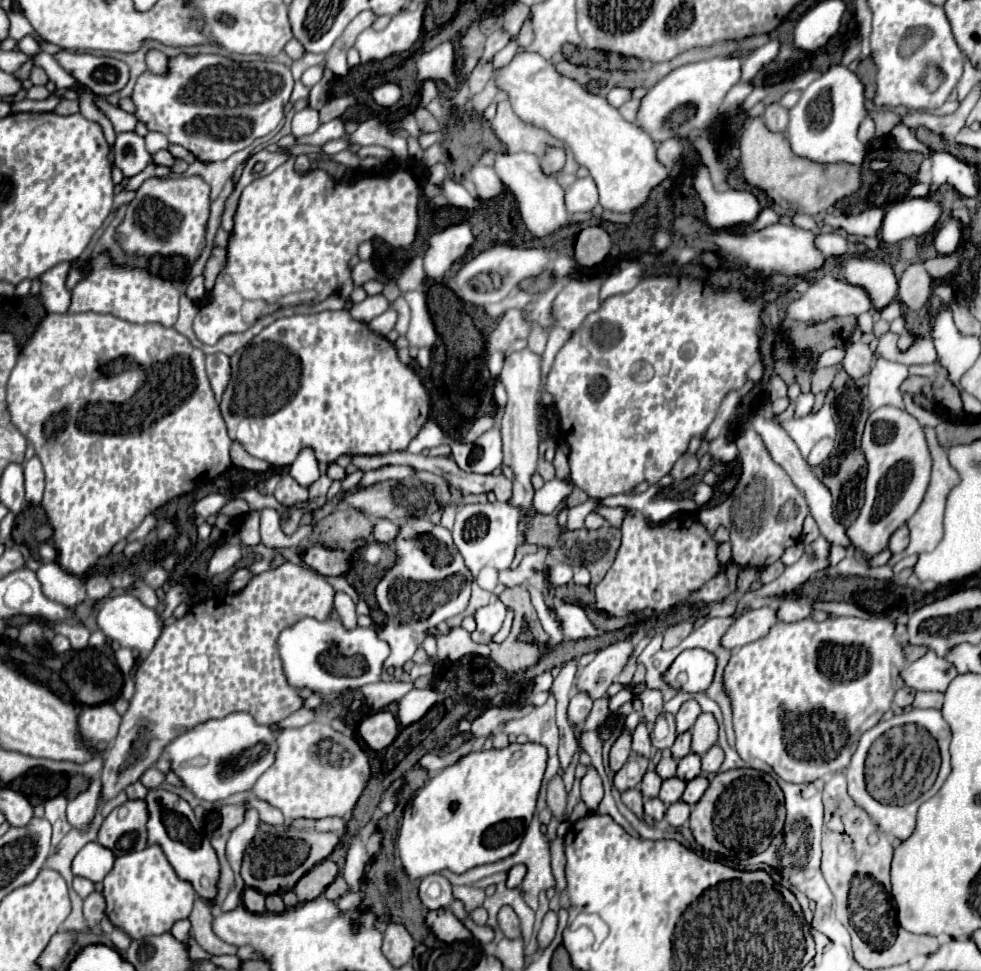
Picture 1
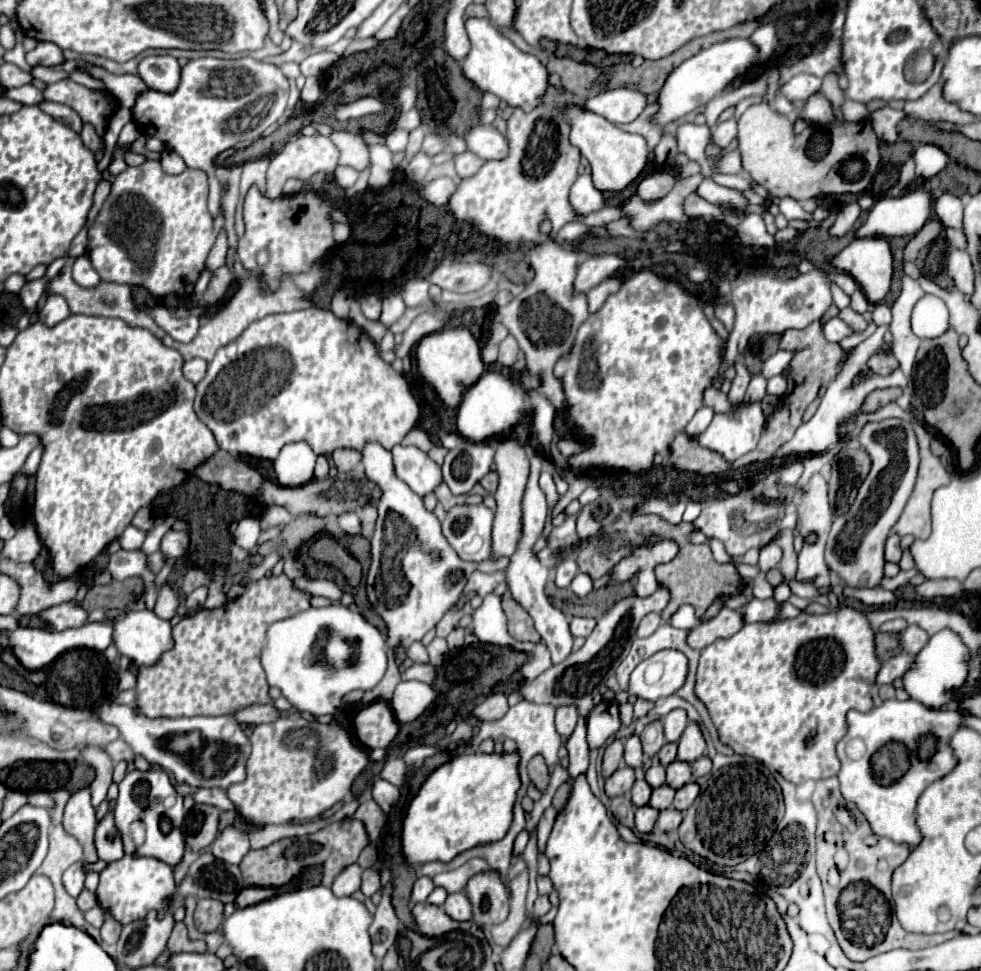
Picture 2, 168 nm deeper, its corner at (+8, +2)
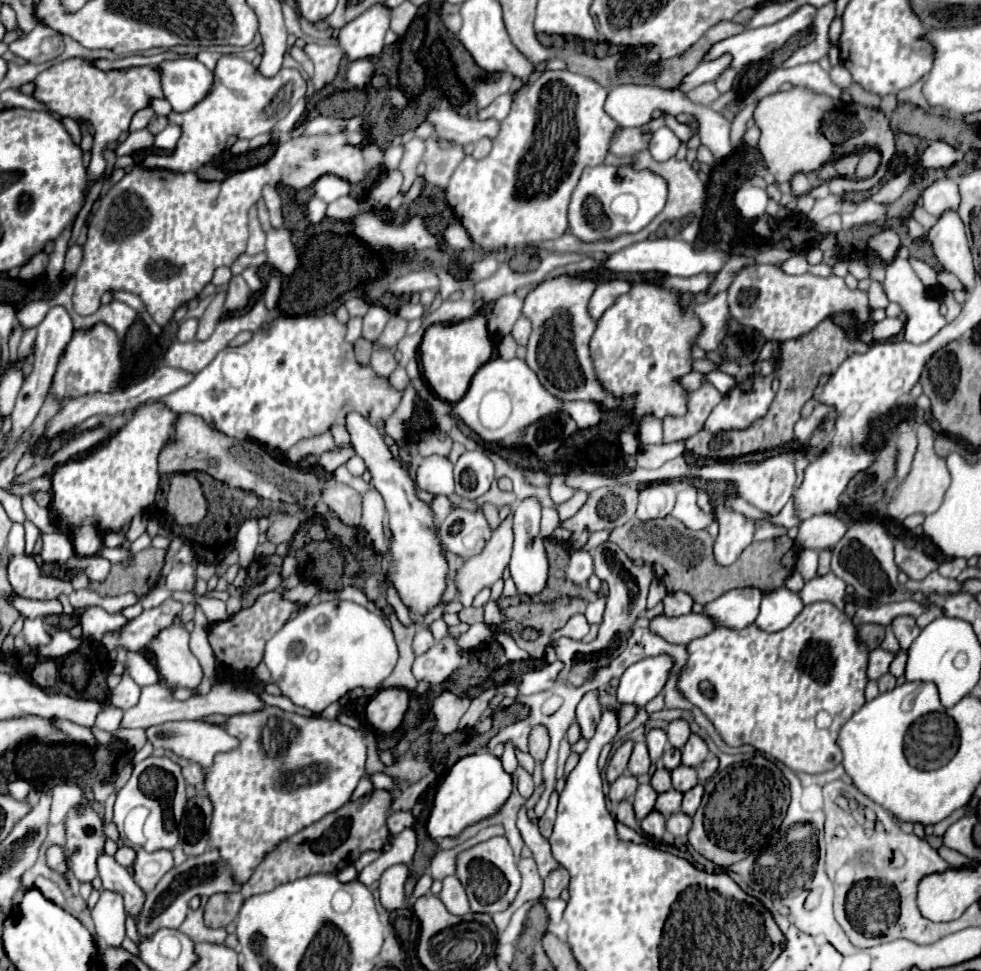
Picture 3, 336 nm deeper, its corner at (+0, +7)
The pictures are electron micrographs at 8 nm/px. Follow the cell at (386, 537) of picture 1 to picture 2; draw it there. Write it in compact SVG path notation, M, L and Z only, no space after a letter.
M344 512L338 516L338 526L346 532L346 534L360 534L360 518L356 516L356 512Z

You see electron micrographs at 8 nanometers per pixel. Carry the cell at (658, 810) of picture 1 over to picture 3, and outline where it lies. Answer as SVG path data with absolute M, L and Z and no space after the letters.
M650 811L650 813L642 819L640 827L642 827L644 833L652 835L654 839L662 839L662 835L664 835L664 823L666 823L666 819L664 819L664 815L662 815L660 811Z

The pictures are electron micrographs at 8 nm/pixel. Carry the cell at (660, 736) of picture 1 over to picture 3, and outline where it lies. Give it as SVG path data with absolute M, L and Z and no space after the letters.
M650 729L646 733L646 743L648 743L648 751L650 751L650 759L658 761L664 753L664 749L668 747L668 735L664 729Z

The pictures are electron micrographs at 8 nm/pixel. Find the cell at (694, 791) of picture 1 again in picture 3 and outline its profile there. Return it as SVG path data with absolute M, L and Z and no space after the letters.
M698 783L696 787L692 787L688 793L684 793L684 799L682 799L682 811L692 815L696 813L700 801L702 801L702 793L704 793L704 787Z

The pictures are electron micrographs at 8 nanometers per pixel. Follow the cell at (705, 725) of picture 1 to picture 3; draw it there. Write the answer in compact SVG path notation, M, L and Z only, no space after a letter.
M690 735L688 743L682 747L682 763L690 767L698 767L708 755L708 745L698 735Z

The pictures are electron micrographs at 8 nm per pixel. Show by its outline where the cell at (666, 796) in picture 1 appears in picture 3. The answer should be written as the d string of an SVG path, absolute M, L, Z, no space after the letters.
M670 789L670 791L658 795L656 811L664 813L664 817L670 817L672 813L680 811L680 803L682 803L682 793L676 791L676 789Z

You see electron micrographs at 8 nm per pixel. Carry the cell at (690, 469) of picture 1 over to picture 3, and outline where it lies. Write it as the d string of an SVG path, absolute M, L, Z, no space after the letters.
M828 317L824 319L816 329L806 333L804 337L790 339L780 343L780 369L778 369L778 379L780 379L780 389L776 393L774 403L770 405L770 411L766 417L756 421L752 429L746 431L728 431L728 433L708 433L702 429L694 437L686 439L686 449L700 455L700 457L710 457L710 459L734 459L750 453L762 453L774 447L780 447L788 441L794 439L794 425L800 419L800 411L806 405L806 401L812 399L814 389L818 387L818 381L822 375L832 375L836 369L854 353L864 353L868 351L870 345L862 343L860 339L848 339L846 333L834 325L834 321Z

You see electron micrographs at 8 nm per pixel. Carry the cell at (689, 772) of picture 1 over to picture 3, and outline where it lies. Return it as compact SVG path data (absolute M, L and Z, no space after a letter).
M678 765L676 769L672 769L672 785L674 785L674 789L684 793L684 791L692 789L696 783L698 783L698 775L696 775L694 767Z

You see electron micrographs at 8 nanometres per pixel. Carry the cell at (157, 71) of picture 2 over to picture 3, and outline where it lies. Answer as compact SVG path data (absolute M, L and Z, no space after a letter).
M190 57L162 61L158 71L164 97L178 113L188 111L208 93L208 89L212 89L212 71Z

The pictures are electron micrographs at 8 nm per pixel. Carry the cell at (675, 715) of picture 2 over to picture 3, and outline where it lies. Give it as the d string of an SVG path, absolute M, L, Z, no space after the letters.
M674 719L666 727L666 733L668 733L668 741L672 743L672 747L682 749L684 743L688 741L688 737L690 737L690 727L688 727L688 723L684 719Z

